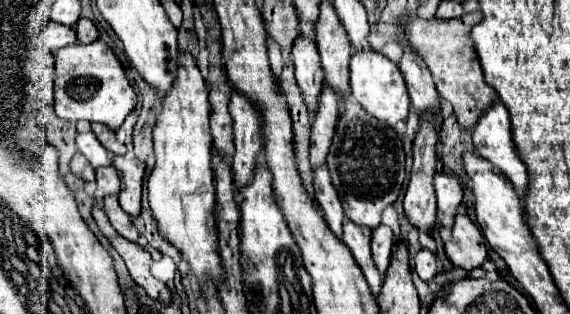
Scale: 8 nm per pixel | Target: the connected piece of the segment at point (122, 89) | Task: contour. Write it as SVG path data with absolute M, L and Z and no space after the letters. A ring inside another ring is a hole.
M80 18L76 24L78 42L64 46L56 52L56 78L54 78L54 110L64 120L88 120L106 124L110 130L118 130L126 116L136 106L136 94L124 74L122 62L98 40L98 28L92 20ZM92 42L92 44L90 44Z

